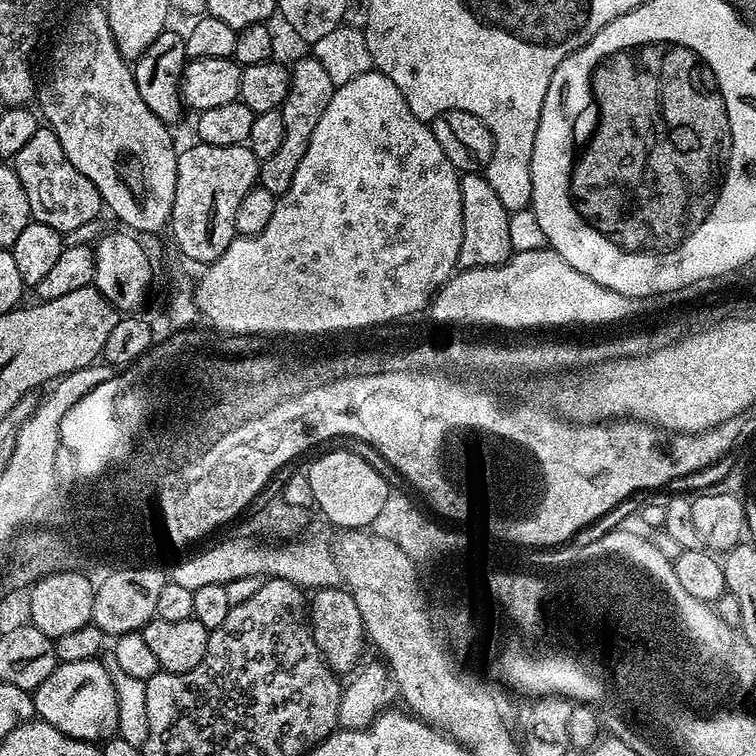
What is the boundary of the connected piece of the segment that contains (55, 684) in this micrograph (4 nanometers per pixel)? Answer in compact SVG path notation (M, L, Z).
M99 659L57 663L50 678L31 693L35 715L70 738L103 742L117 735L118 698L112 685L112 672L100 663Z

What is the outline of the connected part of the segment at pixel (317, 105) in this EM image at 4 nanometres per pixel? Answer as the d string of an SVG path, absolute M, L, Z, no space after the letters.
M305 54L296 65L291 65L288 93L278 109L286 126L286 134L282 137L282 146L278 146L278 151L270 154L270 158L261 163L259 187L270 190L270 194L274 194L277 198L283 196L286 190L290 190L290 182L294 182L294 173L306 154L306 146L310 146L310 134L314 134L314 126L318 126L322 110L330 106L330 98L336 89L337 85L330 82L330 74L326 74L322 62L318 62L315 56Z

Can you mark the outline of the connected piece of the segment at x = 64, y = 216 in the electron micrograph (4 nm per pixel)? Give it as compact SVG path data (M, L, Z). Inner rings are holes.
M47 126L37 127L34 138L18 150L14 157L14 167L22 190L26 190L26 202L30 202L30 217L35 223L50 226L62 234L87 229L90 221L97 219L102 212L100 191L66 158L62 142Z

